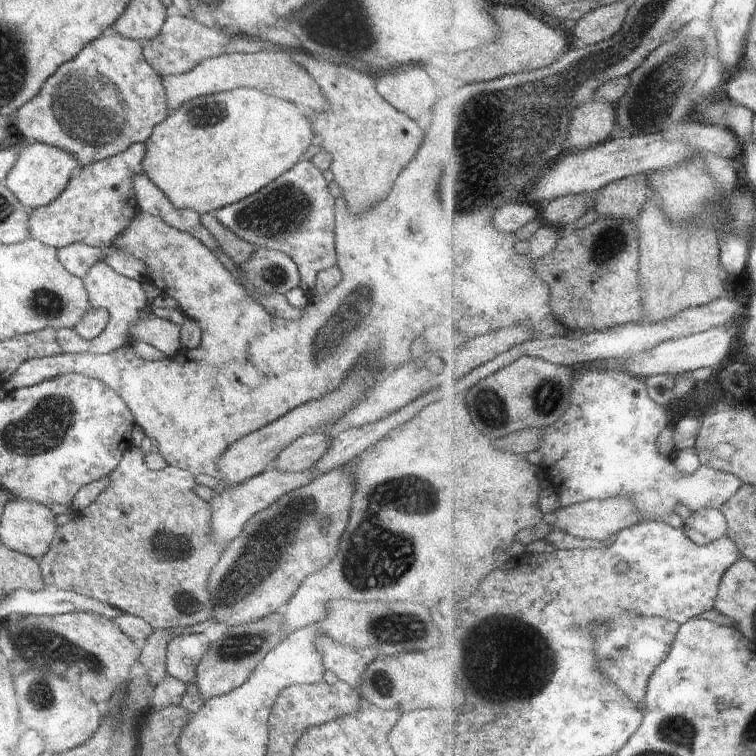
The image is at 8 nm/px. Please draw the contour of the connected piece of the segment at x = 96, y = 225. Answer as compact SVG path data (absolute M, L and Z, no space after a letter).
M136 143L120 154L82 167L80 175L68 181L64 192L52 204L28 211L27 227L31 238L57 249L74 243L91 247L112 245L141 211L131 179L144 173L142 161L145 152L145 144Z

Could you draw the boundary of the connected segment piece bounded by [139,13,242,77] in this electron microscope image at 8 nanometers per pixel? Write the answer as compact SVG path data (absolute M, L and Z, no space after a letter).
M180 13L177 16L167 17L156 38L139 41L139 43L148 64L163 77L187 73L203 60L224 54L225 46L231 39L240 37L242 37L241 34L230 34L222 29L204 26Z

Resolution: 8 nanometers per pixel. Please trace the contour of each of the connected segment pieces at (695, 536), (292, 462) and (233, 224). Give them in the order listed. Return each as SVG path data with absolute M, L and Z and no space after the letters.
M705 508L696 511L687 520L687 527L684 530L699 545L709 545L715 540L726 537L728 534L729 522L722 510Z
M324 432L304 434L282 449L273 466L293 473L308 471L327 453L332 439Z
M300 159L268 186L210 214L236 236L258 249L280 251L289 256L299 270L299 287L310 294L317 274L337 266L334 205L335 198L328 189L323 172L310 161Z

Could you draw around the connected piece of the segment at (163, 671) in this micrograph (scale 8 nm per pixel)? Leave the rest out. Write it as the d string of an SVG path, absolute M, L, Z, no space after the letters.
M155 629L145 640L139 661L146 667L146 675L152 688L167 675L167 646L174 636L174 631Z

